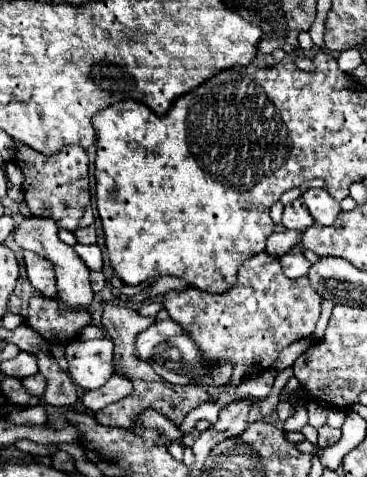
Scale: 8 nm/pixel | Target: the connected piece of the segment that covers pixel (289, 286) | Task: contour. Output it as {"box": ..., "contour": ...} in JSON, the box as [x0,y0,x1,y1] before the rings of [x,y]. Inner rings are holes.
{"box":[163,253,321,401],"contour":[[[257,253],[243,261],[237,271],[237,281],[229,291],[207,293],[195,287],[181,293],[169,291],[163,295],[163,307],[199,347],[199,353],[209,367],[217,367],[223,361],[233,365],[233,375],[227,385],[205,385],[209,399],[217,401],[223,391],[269,369],[277,361],[281,349],[301,337],[309,337],[321,315],[321,297],[311,289],[307,277],[289,281],[275,257]]]}

